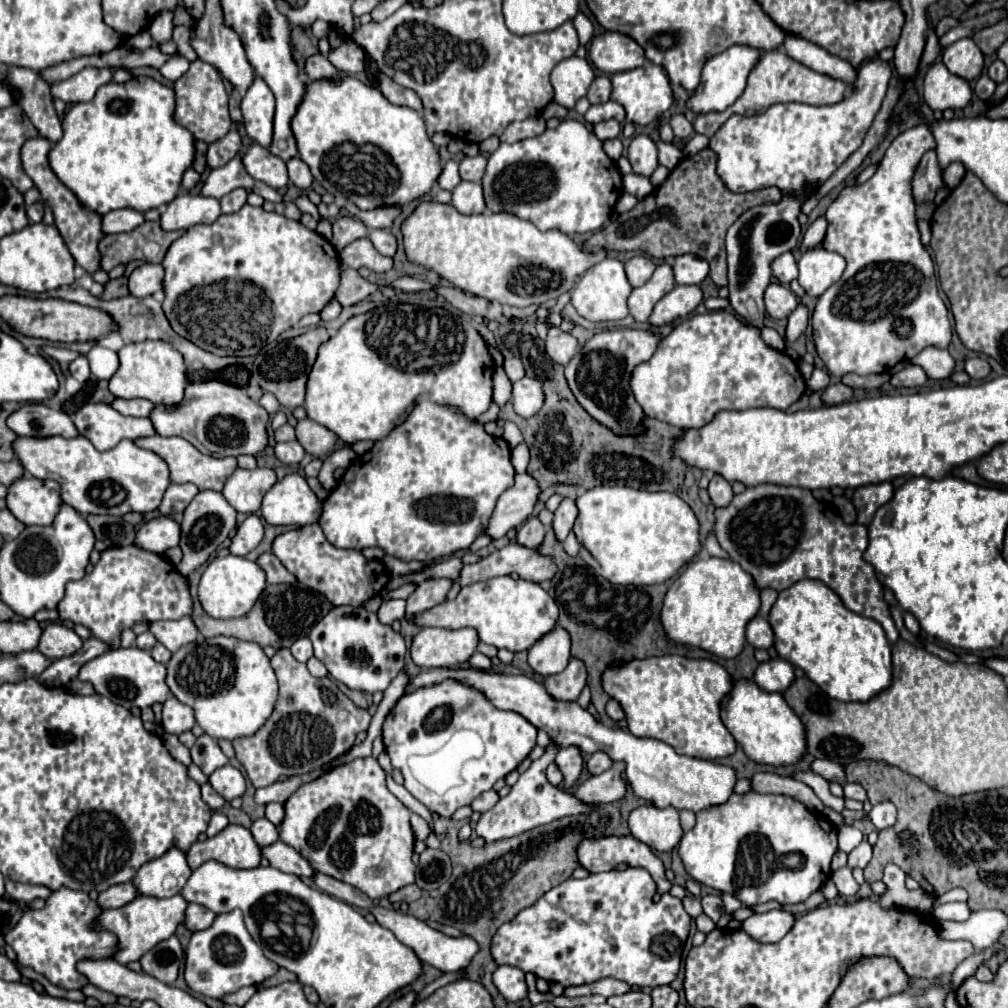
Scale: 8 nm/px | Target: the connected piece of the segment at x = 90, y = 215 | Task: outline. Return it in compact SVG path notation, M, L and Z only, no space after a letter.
M32 138L24 144L22 148L22 166L26 170L26 174L32 178L32 182L36 184L36 188L42 194L42 200L52 208L54 212L54 224L58 228L58 232L62 234L64 242L68 244L74 260L78 266L82 266L86 272L94 274L96 270L100 270L100 252L98 252L98 242L104 238L102 232L102 218L100 214L88 210L86 206L80 204L80 200L74 196L72 190L68 190L58 176L52 172L50 164L48 164L48 152L50 152L52 144L44 138Z

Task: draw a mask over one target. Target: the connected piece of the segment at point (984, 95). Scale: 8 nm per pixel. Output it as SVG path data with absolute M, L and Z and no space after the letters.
M982 74L982 76L976 80L974 92L976 92L976 96L978 96L980 100L988 100L988 98L994 94L994 90L996 90L996 84L994 84L986 74Z

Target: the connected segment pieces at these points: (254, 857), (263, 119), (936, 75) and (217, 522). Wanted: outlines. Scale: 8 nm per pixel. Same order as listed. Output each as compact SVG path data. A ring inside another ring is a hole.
M230 824L220 834L196 842L188 850L188 866L192 870L206 860L218 860L232 868L256 868L262 860L262 848L248 828Z
M254 78L252 86L242 98L242 116L248 136L260 146L268 148L272 142L272 118L274 118L274 96L262 78Z
M936 60L924 76L924 100L932 110L960 110L970 102L970 84Z
M198 492L196 498L190 502L190 506L184 510L184 520L180 524L180 550L182 560L176 566L180 574L188 576L196 568L208 562L208 558L218 550L218 546L230 536L230 532L236 528L236 510L226 502L226 498L220 492Z

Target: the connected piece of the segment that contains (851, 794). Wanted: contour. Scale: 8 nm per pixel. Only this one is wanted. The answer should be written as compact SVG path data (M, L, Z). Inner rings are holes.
M846 784L844 786L844 798L852 798L852 800L866 800L866 790L860 784Z

